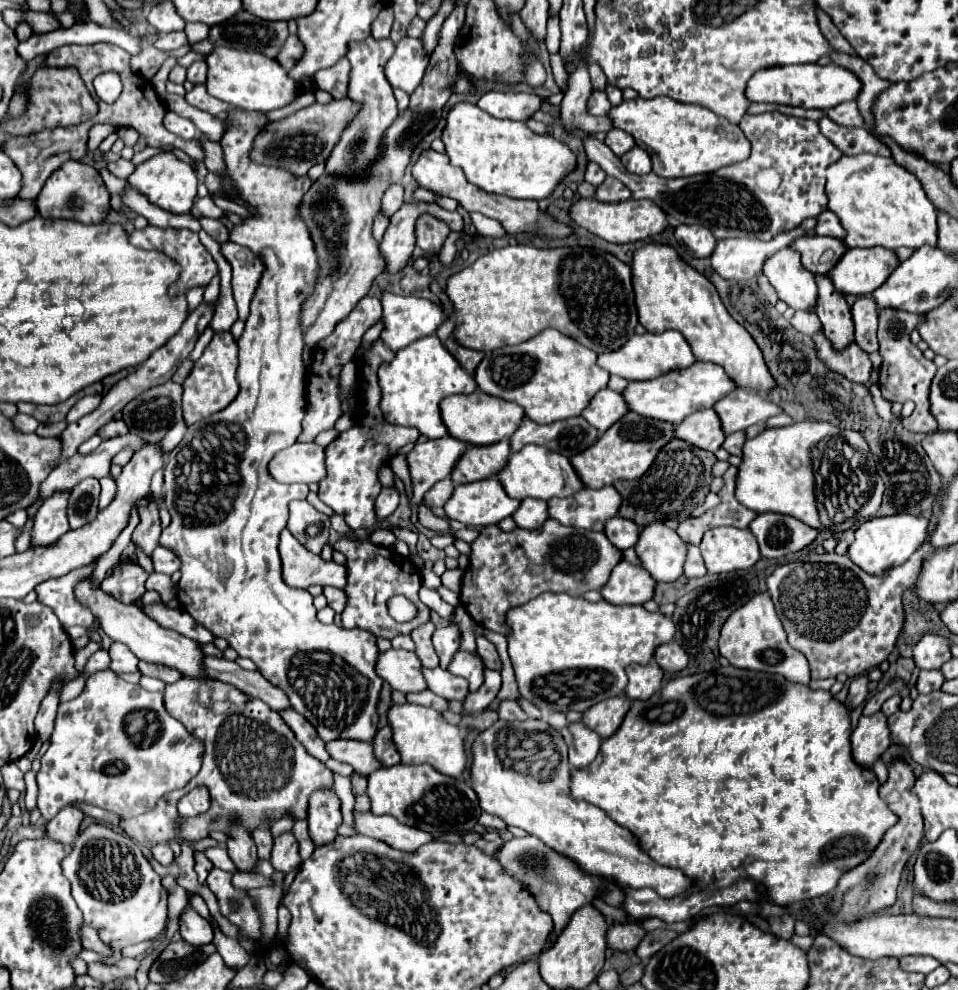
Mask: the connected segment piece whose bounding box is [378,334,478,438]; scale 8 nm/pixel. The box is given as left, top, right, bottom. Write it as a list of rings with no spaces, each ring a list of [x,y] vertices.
[[[434,334],[408,344],[408,348],[396,352],[392,362],[384,362],[378,370],[378,384],[382,392],[380,410],[384,420],[390,424],[416,428],[426,438],[442,438],[448,434],[438,408],[442,398],[450,394],[470,394],[478,388],[474,378],[466,374],[464,368],[460,368],[454,356]]]

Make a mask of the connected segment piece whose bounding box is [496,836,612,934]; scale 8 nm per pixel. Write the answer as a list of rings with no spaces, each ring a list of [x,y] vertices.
[[[534,836],[514,838],[506,842],[496,854],[496,858],[504,864],[504,868],[512,872],[512,876],[516,876],[516,880],[524,880],[524,884],[530,884],[532,896],[536,896],[536,904],[540,904],[540,908],[544,908],[552,916],[556,934],[560,934],[574,910],[584,904],[590,904],[596,898],[598,890],[612,886],[602,878],[582,872],[572,860],[562,858],[560,854],[552,854],[552,848],[544,846],[544,842],[536,840]]]

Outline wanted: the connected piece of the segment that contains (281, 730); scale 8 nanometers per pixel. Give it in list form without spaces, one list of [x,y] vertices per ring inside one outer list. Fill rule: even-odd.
[[[180,678],[176,684],[166,686],[164,690],[164,704],[176,720],[180,720],[188,732],[204,742],[204,760],[200,772],[180,790],[168,792],[168,796],[162,796],[158,800],[158,806],[152,812],[146,812],[144,816],[132,818],[132,820],[122,820],[120,826],[126,834],[130,834],[134,840],[138,840],[142,846],[152,848],[160,842],[170,842],[170,840],[202,840],[210,832],[230,832],[234,824],[242,824],[250,834],[264,824],[274,824],[276,820],[290,816],[294,820],[304,820],[308,812],[308,800],[312,792],[320,788],[334,788],[334,774],[314,756],[310,756],[304,746],[296,740],[294,732],[290,726],[282,720],[278,712],[272,712],[262,700],[250,698],[248,694],[240,692],[238,688],[224,684],[224,682],[202,682],[194,678]],[[196,786],[206,786],[210,790],[212,806],[208,812],[198,814],[194,818],[180,816],[176,810],[178,800],[190,792]]]

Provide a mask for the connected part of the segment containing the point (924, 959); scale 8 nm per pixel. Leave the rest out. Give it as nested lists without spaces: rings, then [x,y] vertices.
[[[904,956],[904,958],[900,958],[900,968],[904,968],[906,972],[930,974],[938,966],[940,966],[938,960],[932,956]]]

